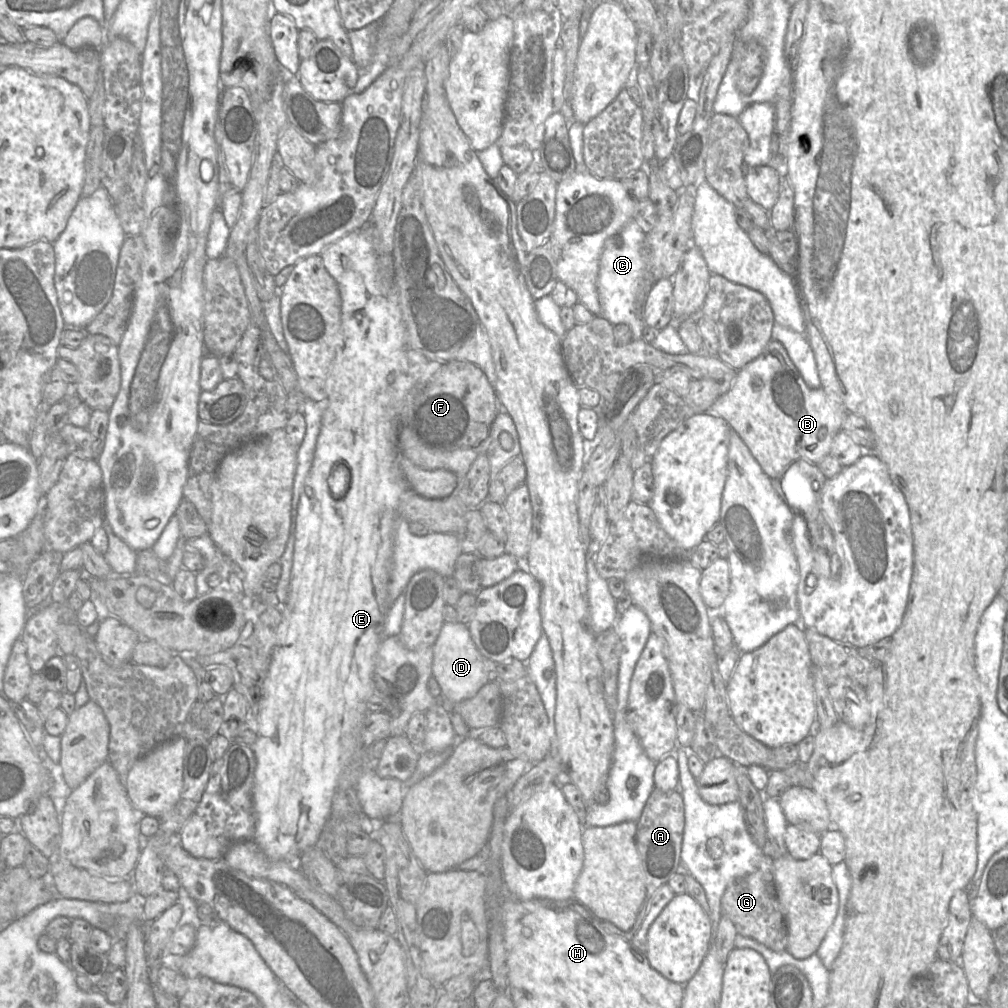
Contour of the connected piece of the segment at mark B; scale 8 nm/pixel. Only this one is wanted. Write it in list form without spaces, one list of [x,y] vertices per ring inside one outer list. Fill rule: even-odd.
[[[771,339],[760,356],[738,370],[730,389],[720,395],[704,413],[723,418],[739,435],[765,474],[771,479],[778,479],[797,460],[816,465],[829,455],[833,438],[842,430],[846,411],[843,403],[832,393],[821,387],[809,388],[783,345]]]

